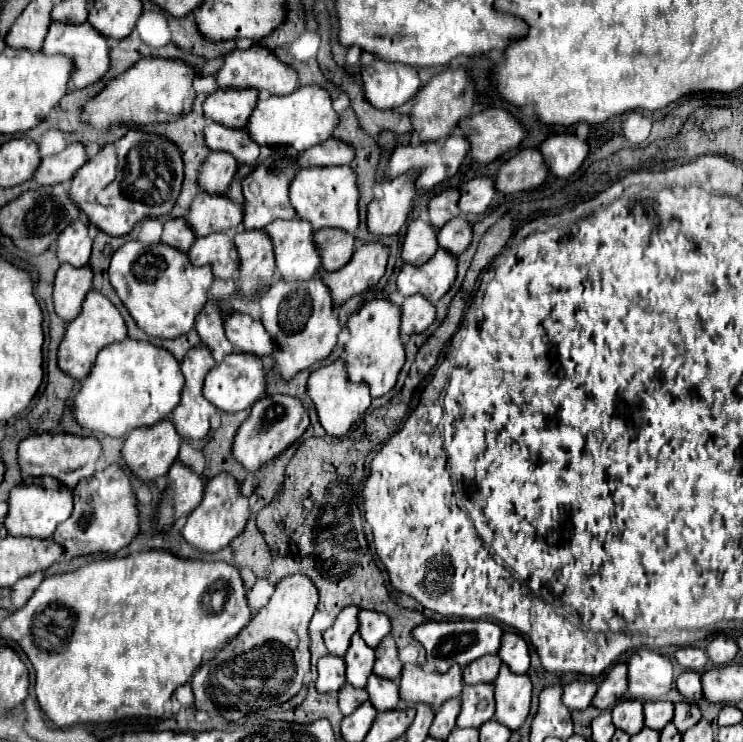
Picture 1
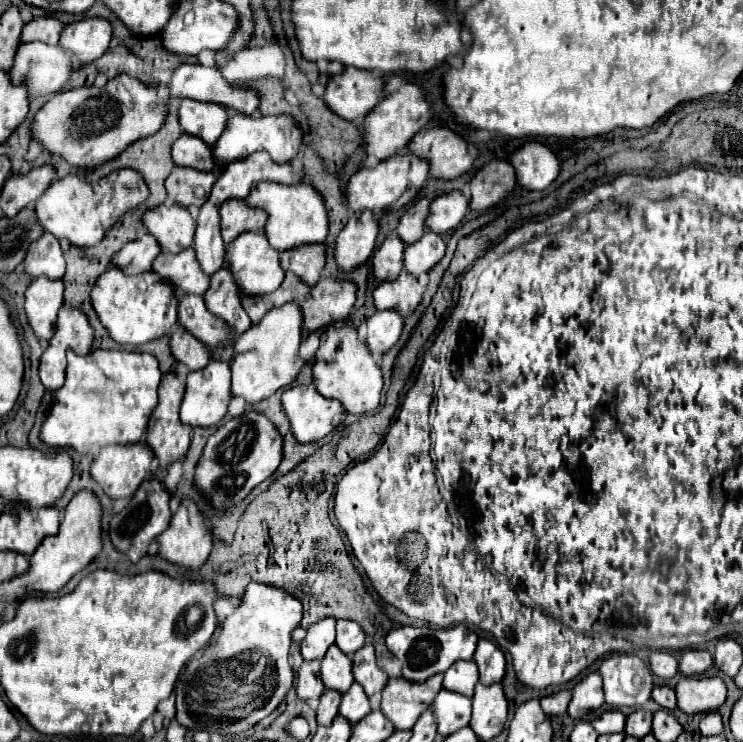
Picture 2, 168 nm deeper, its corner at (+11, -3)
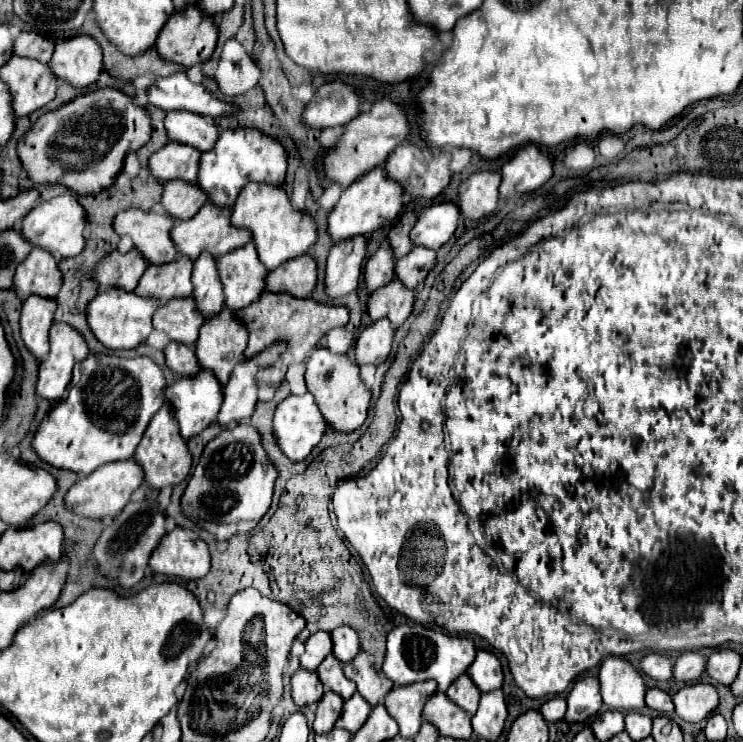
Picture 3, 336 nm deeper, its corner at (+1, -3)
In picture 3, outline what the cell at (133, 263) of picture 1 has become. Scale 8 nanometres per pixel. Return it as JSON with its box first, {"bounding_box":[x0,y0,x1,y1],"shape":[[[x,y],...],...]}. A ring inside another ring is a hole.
{"bounding_box":[87,288,161,350],"shape":[[[109,288],[107,292],[99,292],[91,304],[87,306],[87,320],[95,334],[95,338],[111,350],[133,350],[147,340],[153,332],[153,314],[159,310],[161,302],[153,296],[139,298],[135,292],[127,292],[123,288]]]}

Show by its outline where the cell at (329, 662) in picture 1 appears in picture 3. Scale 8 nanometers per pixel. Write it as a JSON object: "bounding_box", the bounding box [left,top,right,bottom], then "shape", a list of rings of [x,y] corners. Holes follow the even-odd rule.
{"bounding_box":[291,668,325,706],"shape":[[[301,668],[293,674],[291,688],[293,688],[291,694],[293,694],[293,700],[297,706],[317,704],[325,692],[325,686],[319,680],[319,676],[315,674],[315,670],[305,670],[305,668]]]}

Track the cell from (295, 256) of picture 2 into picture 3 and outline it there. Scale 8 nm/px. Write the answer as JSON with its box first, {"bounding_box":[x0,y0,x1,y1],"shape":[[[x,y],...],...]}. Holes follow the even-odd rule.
{"bounding_box":[267,254,317,298],"shape":[[[311,254],[287,260],[267,276],[269,292],[291,292],[295,298],[309,296],[317,286],[317,262]]]}

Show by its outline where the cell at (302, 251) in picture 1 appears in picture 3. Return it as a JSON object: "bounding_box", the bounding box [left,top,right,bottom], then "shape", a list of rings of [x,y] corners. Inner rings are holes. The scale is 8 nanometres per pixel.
{"bounding_box":[217,242,269,312],"shape":[[[253,242],[219,256],[217,264],[225,286],[227,308],[237,312],[267,292],[269,270],[259,260]]]}

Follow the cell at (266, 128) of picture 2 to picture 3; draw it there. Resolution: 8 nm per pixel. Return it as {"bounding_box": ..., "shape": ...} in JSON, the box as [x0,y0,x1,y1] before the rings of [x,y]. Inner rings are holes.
{"bounding_box":[197,128,289,206],"shape":[[[225,128],[221,130],[215,148],[203,152],[197,184],[207,192],[209,202],[219,206],[233,206],[237,194],[245,188],[247,182],[283,184],[287,172],[287,158],[289,154],[285,146],[257,128]]]}

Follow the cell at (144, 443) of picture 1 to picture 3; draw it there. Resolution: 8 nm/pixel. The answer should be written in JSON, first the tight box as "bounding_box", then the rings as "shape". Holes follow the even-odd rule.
{"bounding_box":[65,458,145,518],"shape":[[[133,458],[131,460],[103,464],[95,472],[91,472],[89,476],[85,476],[85,478],[75,482],[75,486],[65,496],[67,508],[71,508],[77,514],[93,516],[93,518],[117,516],[127,506],[127,502],[131,500],[131,494],[141,486],[143,476],[145,476],[145,472],[143,472],[141,464],[137,464],[137,460],[133,460]]]}

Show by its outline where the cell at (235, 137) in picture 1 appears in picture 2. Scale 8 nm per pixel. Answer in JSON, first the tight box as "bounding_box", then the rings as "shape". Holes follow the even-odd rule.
{"bounding_box":[171,134,217,174],"shape":[[[181,134],[173,148],[171,148],[171,158],[175,166],[187,166],[187,168],[195,168],[201,172],[215,172],[217,174],[217,166],[213,164],[213,156],[211,156],[211,148],[189,136],[189,134]]]}

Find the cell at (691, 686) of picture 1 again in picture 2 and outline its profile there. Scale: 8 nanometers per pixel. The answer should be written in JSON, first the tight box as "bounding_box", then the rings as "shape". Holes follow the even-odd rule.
{"bounding_box":[651,686,677,710],"shape":[[[655,686],[653,692],[651,692],[651,698],[653,698],[659,706],[663,706],[663,708],[667,708],[667,710],[675,710],[675,708],[677,708],[675,692],[673,692],[671,688],[667,688],[667,686]]]}

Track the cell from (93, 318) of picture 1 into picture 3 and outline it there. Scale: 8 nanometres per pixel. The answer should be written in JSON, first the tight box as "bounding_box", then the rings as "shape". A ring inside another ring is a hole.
{"bounding_box":[37,324,89,402],"shape":[[[53,324],[49,338],[51,350],[39,368],[37,394],[41,398],[57,402],[71,382],[71,370],[75,362],[87,358],[89,346],[81,332],[77,332],[77,328],[73,328],[71,324]]]}

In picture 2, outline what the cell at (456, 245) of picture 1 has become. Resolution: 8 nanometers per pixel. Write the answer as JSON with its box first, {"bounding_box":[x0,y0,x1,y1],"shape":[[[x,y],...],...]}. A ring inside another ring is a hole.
{"bounding_box":[403,232,445,276],"shape":[[[427,232],[423,234],[421,240],[405,248],[403,266],[409,274],[419,276],[423,272],[429,272],[429,268],[433,268],[443,258],[443,254],[445,254],[443,236]]]}

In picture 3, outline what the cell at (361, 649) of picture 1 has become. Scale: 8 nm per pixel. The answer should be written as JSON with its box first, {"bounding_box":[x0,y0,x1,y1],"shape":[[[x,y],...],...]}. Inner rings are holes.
{"bounding_box":[317,656,357,700],"shape":[[[327,656],[321,666],[317,668],[317,674],[321,678],[321,682],[325,684],[325,688],[329,686],[329,690],[337,692],[343,696],[343,700],[349,700],[353,696],[353,692],[357,690],[355,688],[355,682],[351,682],[345,674],[343,674],[343,662],[337,660],[335,656]]]}

